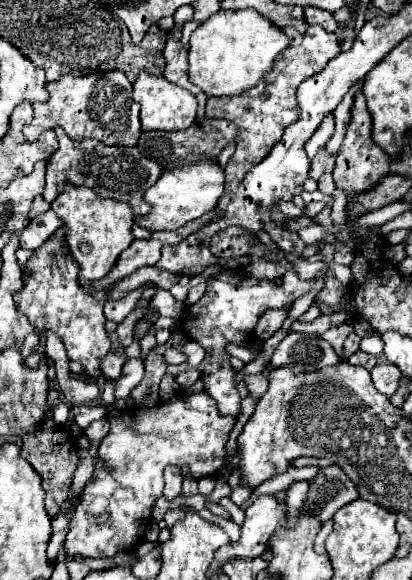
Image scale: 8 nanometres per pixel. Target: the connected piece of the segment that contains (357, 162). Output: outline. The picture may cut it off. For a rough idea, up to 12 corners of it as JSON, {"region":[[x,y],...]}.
{"region":[[354,96],[352,120],[334,166],[336,188],[370,190],[390,158],[372,140],[366,96]]}

